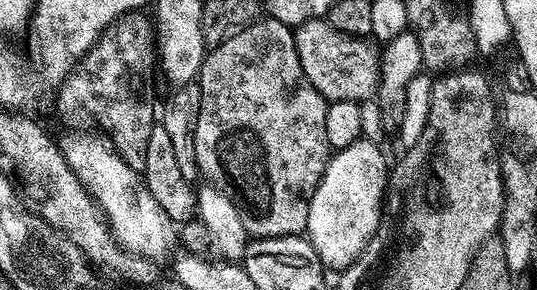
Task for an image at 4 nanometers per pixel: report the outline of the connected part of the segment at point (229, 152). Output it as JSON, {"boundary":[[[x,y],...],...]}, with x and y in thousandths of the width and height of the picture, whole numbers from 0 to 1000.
{"boundary":[[[493,55],[480,76],[471,79],[464,97],[441,110],[441,124],[426,124],[408,159],[387,169],[378,193],[378,217],[371,238],[367,272],[367,307],[371,314],[371,379],[365,386],[363,438],[359,472],[365,517],[365,566],[371,572],[371,597],[391,638],[410,655],[432,697],[449,752],[449,772],[460,793],[469,824],[477,821],[529,821],[540,807],[557,814],[570,797],[572,745],[575,738],[575,703],[579,700],[579,666],[587,659],[588,634],[594,631],[613,541],[613,507],[605,483],[605,386],[611,348],[600,338],[575,290],[568,248],[561,234],[561,214],[553,193],[549,166],[549,131],[544,93],[518,76],[507,55]]]}

